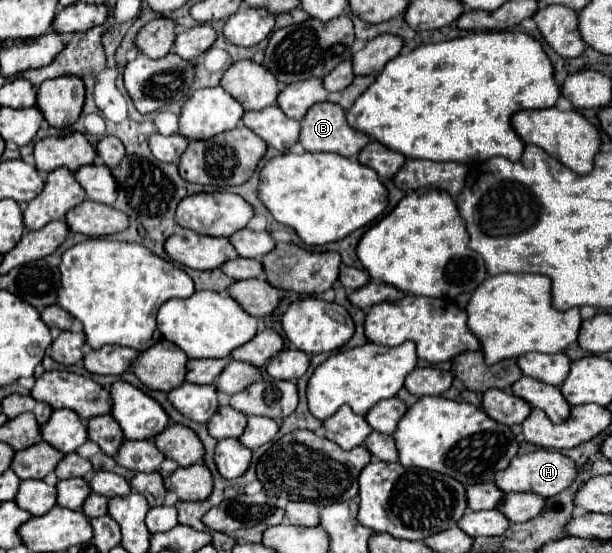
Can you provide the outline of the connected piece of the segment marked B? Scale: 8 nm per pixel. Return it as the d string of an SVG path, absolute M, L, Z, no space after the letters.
M315 103L301 121L301 145L305 151L329 151L355 159L369 143L365 133L349 127L345 109L337 103Z

